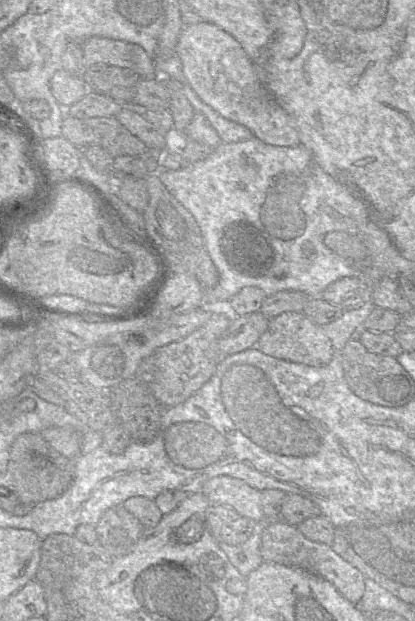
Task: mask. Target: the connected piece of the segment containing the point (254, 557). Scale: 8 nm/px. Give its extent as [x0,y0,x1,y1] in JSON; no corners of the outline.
[219,519,271,578]

